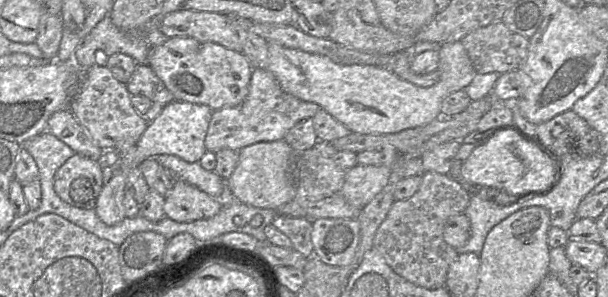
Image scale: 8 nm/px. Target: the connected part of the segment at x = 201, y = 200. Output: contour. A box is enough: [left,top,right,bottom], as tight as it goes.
[164,179,223,223]

